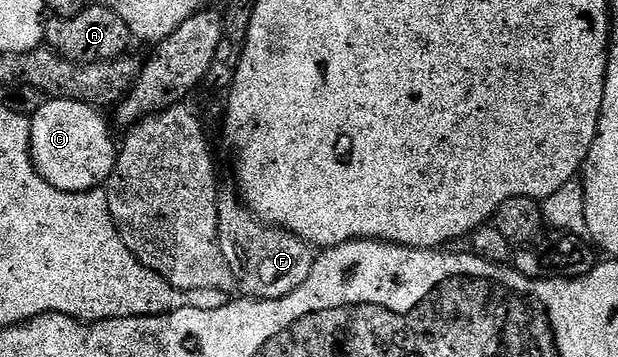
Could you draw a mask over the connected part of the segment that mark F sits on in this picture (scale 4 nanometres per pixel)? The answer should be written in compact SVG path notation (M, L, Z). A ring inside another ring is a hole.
M221 191L218 195L218 234L222 254L226 262L230 262L230 270L236 279L236 288L244 291L241 293L245 297L253 300L277 300L298 290L298 286L310 278L314 259L310 245L291 232L253 218L247 204L235 191Z

